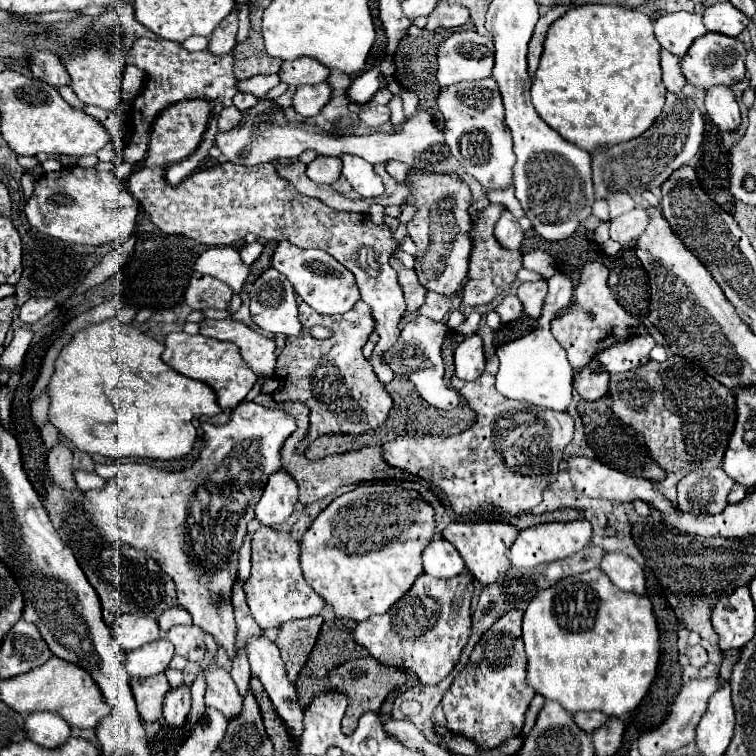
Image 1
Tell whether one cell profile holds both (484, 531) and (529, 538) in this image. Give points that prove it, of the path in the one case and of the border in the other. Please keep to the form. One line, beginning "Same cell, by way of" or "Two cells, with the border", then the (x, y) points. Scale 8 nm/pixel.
Two cells, with the border (512, 565), (509, 562), (508, 553), (520, 531)

